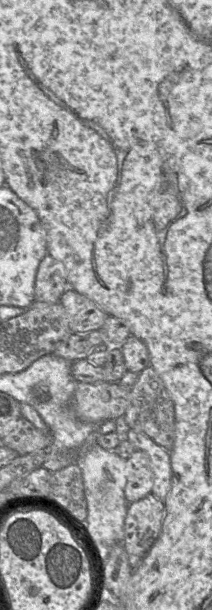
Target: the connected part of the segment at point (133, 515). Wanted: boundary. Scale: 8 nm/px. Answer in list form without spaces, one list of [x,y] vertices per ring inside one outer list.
[[[153,494],[128,504],[124,522],[123,546],[128,561],[136,569],[159,537],[165,504]]]

